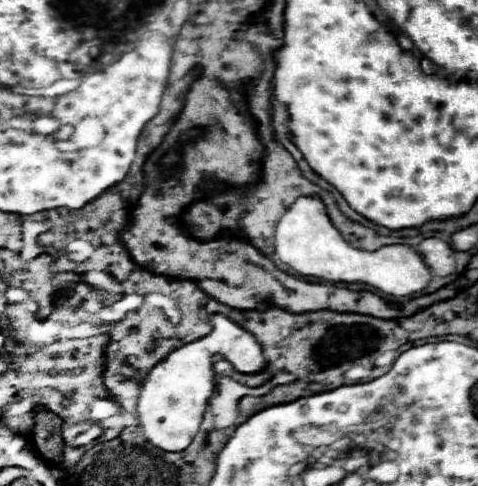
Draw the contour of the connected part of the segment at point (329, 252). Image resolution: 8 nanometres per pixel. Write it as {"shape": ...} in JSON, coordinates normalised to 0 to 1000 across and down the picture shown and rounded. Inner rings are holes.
{"shape":[[[661,401],[623,405],[594,438],[577,467],[573,504],[582,504],[582,529],[607,545],[623,566],[661,566],[682,578],[715,582],[770,582],[812,607],[862,607],[891,586],[862,586],[862,562],[900,562],[887,537],[858,537],[854,504],[808,504],[791,516],[753,516],[724,500],[711,475],[699,467],[682,438],[682,422]]]}

